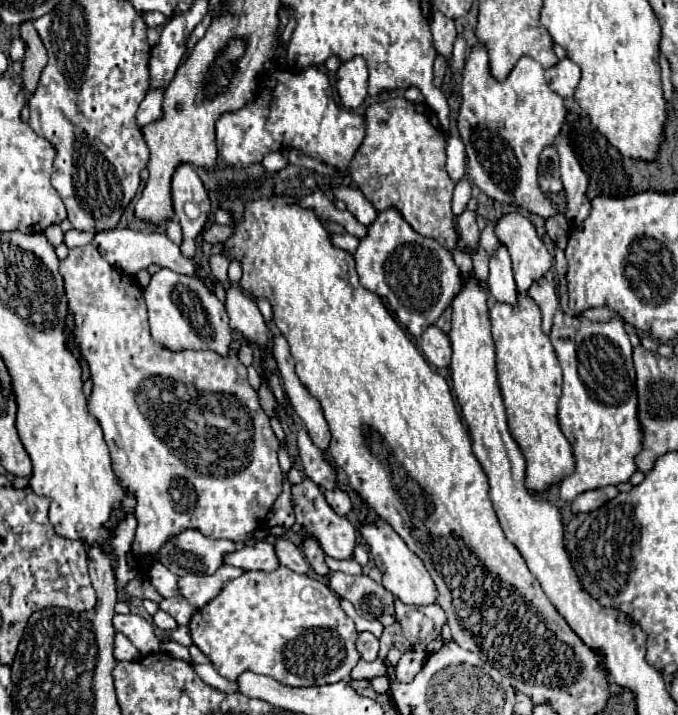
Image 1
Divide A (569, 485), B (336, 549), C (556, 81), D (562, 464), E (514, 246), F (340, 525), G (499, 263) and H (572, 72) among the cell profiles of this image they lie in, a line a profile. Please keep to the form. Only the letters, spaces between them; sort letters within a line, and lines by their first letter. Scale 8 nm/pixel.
A
B F
C H
D
E
G

